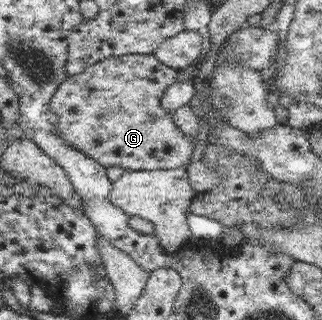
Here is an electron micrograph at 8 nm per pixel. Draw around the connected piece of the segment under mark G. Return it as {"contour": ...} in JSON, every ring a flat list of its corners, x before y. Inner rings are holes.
{"contour":[[153,54,149,55,124,55,124,56,111,56,108,59,101,60,91,66,88,66,79,72,79,74,68,75,65,80,59,85,59,88,56,88,55,94,53,94,49,107,54,114,57,114,59,118,58,130,57,133,71,145,73,148,79,149,81,152,85,152,89,158,97,161,97,163,103,165,105,168,109,166,120,166,129,171,136,170,157,170,157,169,171,169,179,168,184,166,189,162,191,158,191,153,195,148,195,138,189,138,185,136,185,133,173,123,173,112,169,113,163,110,161,107,161,97,163,92,169,86,169,88,176,87,179,83,177,81,177,73,179,69,167,66,166,64,161,63]]}

